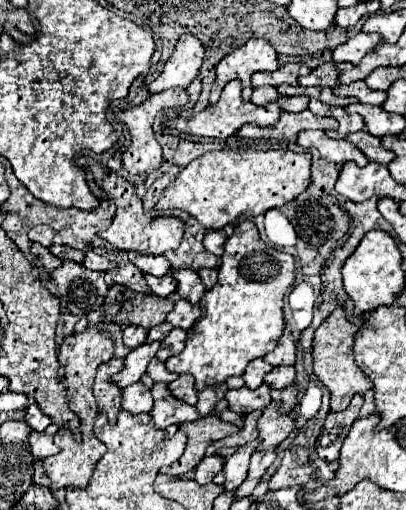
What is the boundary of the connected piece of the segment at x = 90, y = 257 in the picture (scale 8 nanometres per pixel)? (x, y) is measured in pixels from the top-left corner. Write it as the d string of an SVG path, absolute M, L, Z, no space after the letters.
M85 252L85 260L83 260L83 266L85 268L89 268L89 270L103 270L103 272L107 272L107 270L113 270L115 268L115 264L111 262L111 260L107 260L107 258L103 258L103 256L99 256L99 254L95 254L95 252Z

